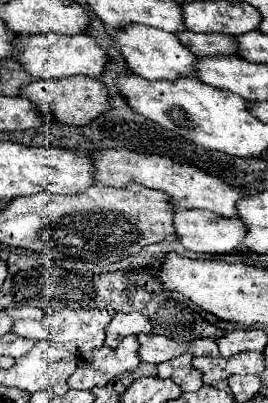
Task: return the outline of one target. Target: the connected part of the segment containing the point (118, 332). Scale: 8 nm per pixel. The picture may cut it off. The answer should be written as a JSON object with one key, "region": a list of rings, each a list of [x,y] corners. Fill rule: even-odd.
{"region":[[[117,313],[111,323],[105,327],[107,339],[105,345],[117,347],[119,339],[127,335],[139,335],[139,333],[153,333],[151,321],[143,313]]]}

